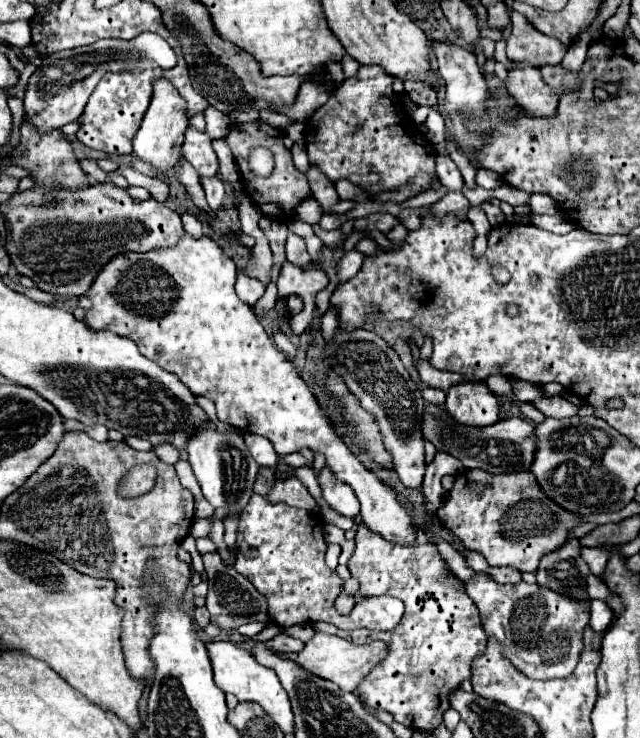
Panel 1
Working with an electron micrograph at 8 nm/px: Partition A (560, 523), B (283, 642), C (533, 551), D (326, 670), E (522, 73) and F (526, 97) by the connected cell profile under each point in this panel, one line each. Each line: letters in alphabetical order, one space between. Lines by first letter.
A C
B
D
E F

